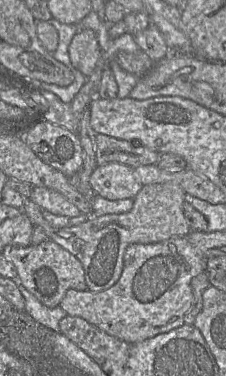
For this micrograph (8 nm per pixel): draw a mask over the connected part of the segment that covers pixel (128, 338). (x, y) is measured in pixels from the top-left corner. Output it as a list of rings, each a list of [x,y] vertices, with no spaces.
[[[175,236],[157,243],[130,244],[124,253],[122,274],[113,286],[99,292],[69,289],[59,306],[67,315],[81,317],[111,336],[130,343],[140,342],[185,324],[185,314],[193,304],[191,281],[206,271],[206,259],[196,252],[186,236]]]

